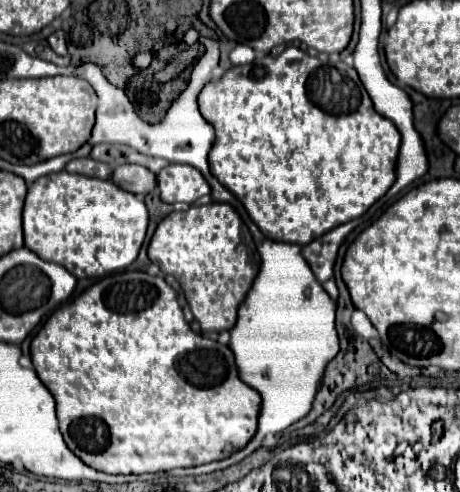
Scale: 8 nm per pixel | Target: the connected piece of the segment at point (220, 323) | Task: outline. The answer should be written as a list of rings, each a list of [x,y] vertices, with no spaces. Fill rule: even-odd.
[[[213,202],[207,206],[191,206],[183,212],[171,212],[165,216],[149,244],[149,260],[163,268],[165,274],[171,274],[179,280],[181,288],[185,290],[187,302],[191,306],[191,312],[195,320],[201,324],[203,332],[221,332],[221,330],[231,330],[237,322],[237,306],[243,302],[247,296],[255,276],[257,268],[249,256],[249,248],[243,240],[243,222],[237,210],[229,204]]]

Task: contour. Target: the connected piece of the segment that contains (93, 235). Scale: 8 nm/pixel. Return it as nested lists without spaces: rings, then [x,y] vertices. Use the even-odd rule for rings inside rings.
[[[47,174],[29,186],[23,208],[25,246],[37,256],[65,266],[75,278],[107,276],[135,262],[145,240],[149,212],[141,198],[121,190],[111,180],[69,174]]]

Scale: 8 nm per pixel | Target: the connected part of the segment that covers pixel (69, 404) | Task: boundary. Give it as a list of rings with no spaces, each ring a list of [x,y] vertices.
[[[127,270],[127,272],[111,274],[111,276],[103,278],[101,282],[93,284],[83,294],[79,294],[75,300],[63,304],[49,316],[49,320],[43,324],[43,328],[37,332],[37,336],[31,342],[31,360],[33,360],[35,372],[41,378],[41,382],[55,396],[57,420],[59,420],[59,428],[65,438],[65,444],[87,466],[91,466],[99,472],[105,472],[105,474],[167,472],[173,468],[187,468],[187,466],[209,464],[215,460],[225,460],[225,458],[233,456],[235,452],[243,450],[247,446],[247,442],[253,438],[253,434],[257,432],[261,396],[253,388],[249,388],[245,382],[241,382],[237,364],[235,364],[235,356],[229,346],[219,344],[217,340],[203,338],[201,334],[191,330],[189,322],[183,318],[183,310],[177,302],[175,288],[169,286],[165,282],[165,278],[161,278],[161,276]]]

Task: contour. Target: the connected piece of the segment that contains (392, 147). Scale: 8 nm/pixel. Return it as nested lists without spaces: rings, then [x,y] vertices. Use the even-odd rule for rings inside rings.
[[[289,46],[277,56],[261,56],[261,58],[255,58],[251,64],[233,66],[231,70],[227,70],[223,74],[221,80],[205,84],[197,102],[199,102],[201,114],[215,128],[215,134],[217,134],[217,142],[213,144],[213,148],[209,152],[209,166],[211,166],[213,176],[219,182],[223,182],[223,186],[227,190],[231,190],[243,202],[245,210],[249,212],[251,220],[259,226],[259,230],[267,238],[273,238],[277,242],[293,242],[293,244],[305,246],[305,244],[321,238],[335,226],[363,216],[379,198],[385,196],[385,192],[393,186],[393,182],[397,178],[395,168],[397,168],[397,156],[399,156],[399,146],[401,146],[399,130],[393,126],[391,120],[387,120],[375,112],[373,102],[371,102],[365,86],[361,84],[357,70],[347,66],[341,60],[337,60],[335,64],[329,64],[327,60],[321,60],[317,56],[309,56],[301,48]]]

